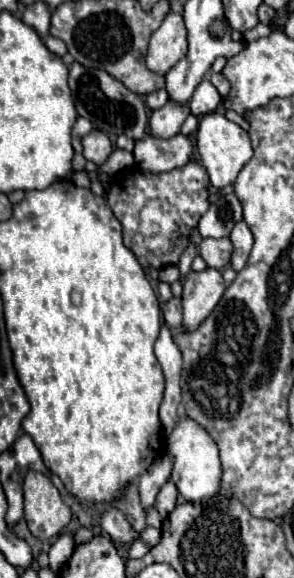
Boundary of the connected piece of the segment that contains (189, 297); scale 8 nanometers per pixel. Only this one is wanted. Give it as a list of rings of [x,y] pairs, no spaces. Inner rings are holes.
[[[205,268],[203,272],[189,272],[183,282],[183,330],[197,330],[213,312],[225,292],[225,282],[219,270]]]

